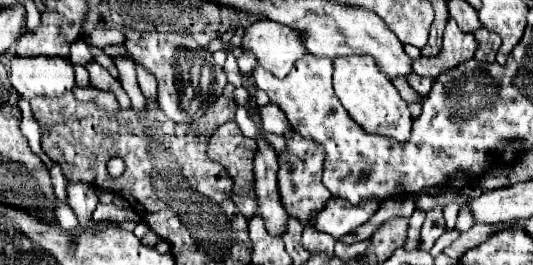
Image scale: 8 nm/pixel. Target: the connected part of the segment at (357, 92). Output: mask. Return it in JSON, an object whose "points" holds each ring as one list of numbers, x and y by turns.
{"points":[[338,56,334,60,334,92,346,112,372,134,384,134,398,142,406,142,410,138,412,116,408,104,402,100,394,84,376,68,372,56]]}

